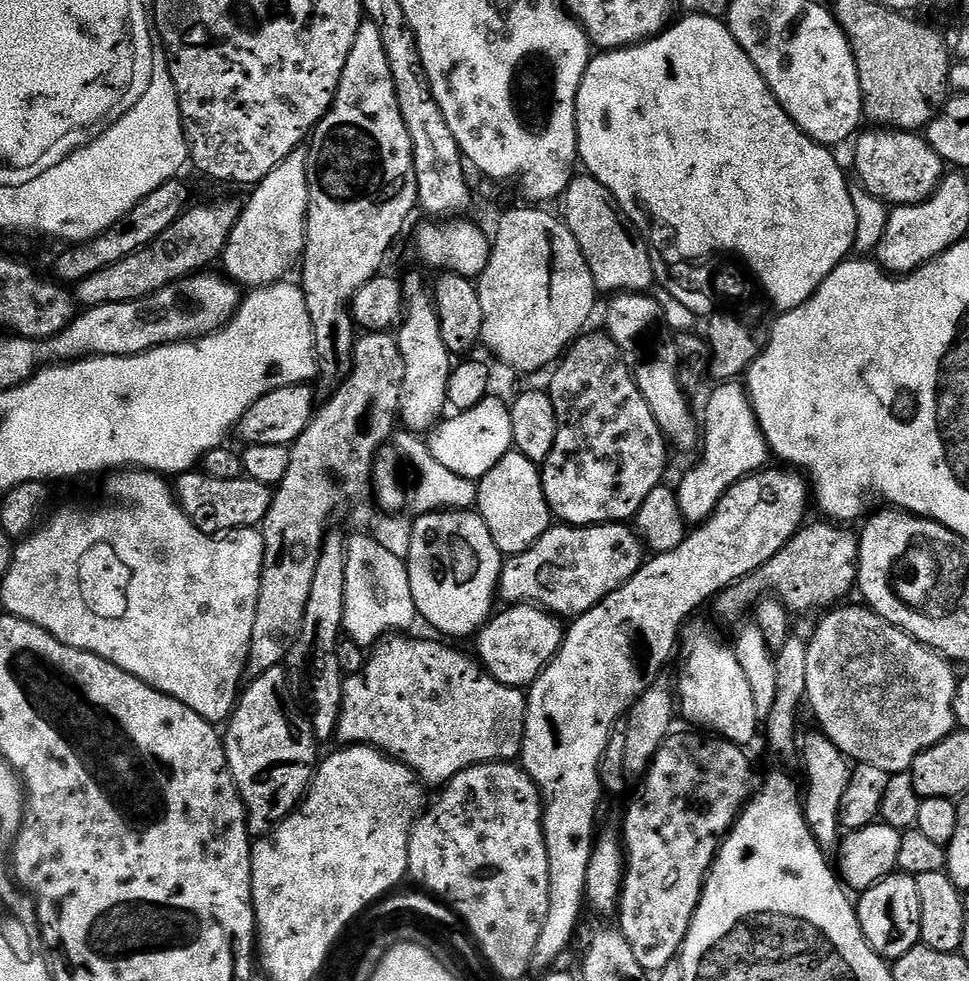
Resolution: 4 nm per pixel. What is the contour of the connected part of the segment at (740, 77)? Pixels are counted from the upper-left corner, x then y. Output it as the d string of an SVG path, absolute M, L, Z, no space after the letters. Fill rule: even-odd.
M688 14L685 20L677 19L675 23L664 29L658 36L643 44L633 44L630 48L604 50L593 55L588 61L588 69L582 78L582 86L576 99L576 146L578 160L583 171L593 176L602 186L614 194L614 198L622 206L629 224L637 233L643 235L652 253L652 262L656 265L655 283L665 287L674 294L683 305L699 313L702 308L708 314L719 310L728 314L731 308L740 308L744 300L736 289L736 263L744 259L752 267L754 275L760 279L766 295L781 313L802 306L826 282L826 278L843 260L849 259L856 246L856 227L858 218L854 214L852 188L844 177L838 161L832 157L833 149L811 140L805 132L786 114L786 110L774 98L770 86L762 78L762 74L750 62L750 58L738 46L723 19L715 16Z

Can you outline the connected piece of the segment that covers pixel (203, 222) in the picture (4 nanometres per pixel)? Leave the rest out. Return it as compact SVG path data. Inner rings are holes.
M220 200L216 208L189 207L178 218L178 222L174 222L166 234L154 238L152 244L130 254L130 258L122 258L122 262L114 262L114 266L106 266L106 270L98 270L98 274L90 274L75 285L77 305L93 308L106 306L110 302L141 300L174 282L211 269L208 267L224 255L224 248L240 217L241 207L241 201L236 200Z

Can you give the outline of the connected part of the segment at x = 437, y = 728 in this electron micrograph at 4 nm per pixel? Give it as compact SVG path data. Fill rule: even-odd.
M392 634L380 641L371 649L370 655L365 659L364 669L358 674L347 677L344 682L344 693L342 694L342 706L340 707L340 721L336 727L336 736L345 745L371 744L385 752L387 756L393 756L395 760L402 761L407 768L412 769L425 785L437 784L443 786L453 780L462 770L473 768L475 764L490 764L493 762L512 762L521 755L524 747L524 715L528 709L525 693L518 688L512 688L494 679L484 669L479 659L467 656L456 648L451 648L451 643L436 640L415 640L412 634Z

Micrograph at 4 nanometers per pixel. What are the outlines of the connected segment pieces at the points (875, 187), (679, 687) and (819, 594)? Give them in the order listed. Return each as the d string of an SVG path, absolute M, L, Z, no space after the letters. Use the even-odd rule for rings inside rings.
M875 126L855 137L856 176L861 185L889 206L920 204L929 200L946 175L944 159L923 135ZM864 132L864 133L863 133Z
M693 618L684 625L678 641L680 673L674 683L678 712L692 724L701 724L703 731L715 734L736 745L748 746L756 736L758 721L755 716L754 696L746 673L738 664L735 650L724 645L716 632L701 618Z
M823 522L824 524L812 524L801 527L794 538L790 538L790 542L786 542L786 546L782 546L782 550L778 550L778 554L774 554L774 558L770 558L770 562L766 562L758 571L751 572L749 576L744 576L731 584L730 587L724 589L719 596L715 597L716 612L724 620L736 620L744 611L751 609L756 601L771 594L779 596L781 602L787 606L789 613L796 612L812 612L815 608L831 609L833 606L839 605L840 600L848 591L857 587L856 570L860 567L860 541L855 531L851 532L851 527L841 526L836 522Z

